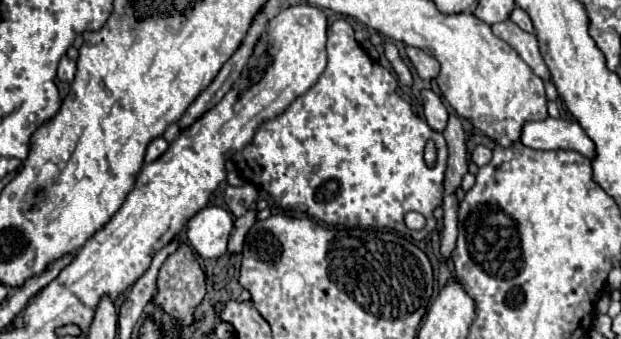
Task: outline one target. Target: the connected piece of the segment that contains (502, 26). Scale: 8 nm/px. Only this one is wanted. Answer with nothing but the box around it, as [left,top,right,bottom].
[490,20,550,80]

